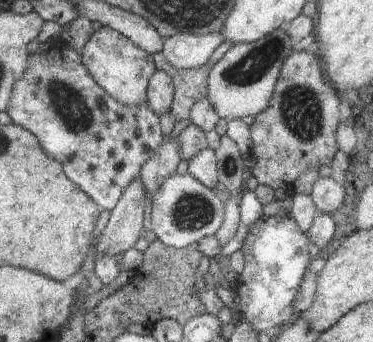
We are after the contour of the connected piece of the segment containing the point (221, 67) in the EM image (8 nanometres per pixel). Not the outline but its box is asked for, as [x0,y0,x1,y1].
[208,27,315,121]

